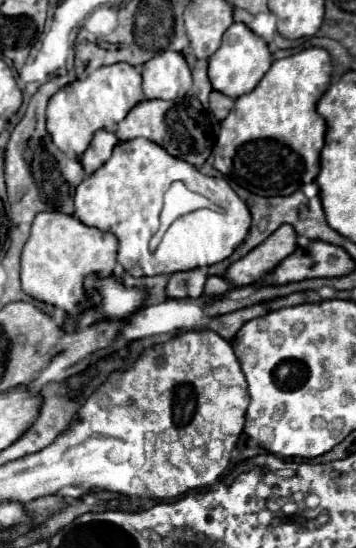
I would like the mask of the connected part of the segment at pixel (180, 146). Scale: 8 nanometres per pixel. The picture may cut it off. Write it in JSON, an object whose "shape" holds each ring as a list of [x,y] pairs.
{"shape":[[[141,101],[135,105],[129,115],[119,123],[117,129],[117,139],[119,141],[129,141],[135,137],[145,137],[157,145],[161,145],[169,155],[183,159],[195,167],[201,167],[207,157],[211,155],[211,143],[205,137],[205,133],[197,127],[197,123],[187,115],[185,105],[179,101]]]}

